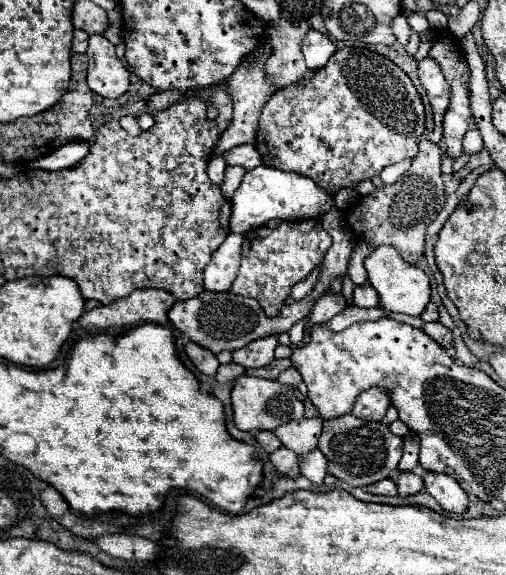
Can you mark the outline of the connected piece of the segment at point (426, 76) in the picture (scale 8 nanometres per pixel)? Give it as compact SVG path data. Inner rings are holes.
M426 57L418 63L418 77L426 89L426 95L432 105L432 117L434 117L434 129L428 139L432 143L440 143L442 117L444 117L444 109L448 107L448 101L450 101L450 89L448 89L448 83L444 81L444 75L440 73L440 67L434 61L430 61L430 57Z

